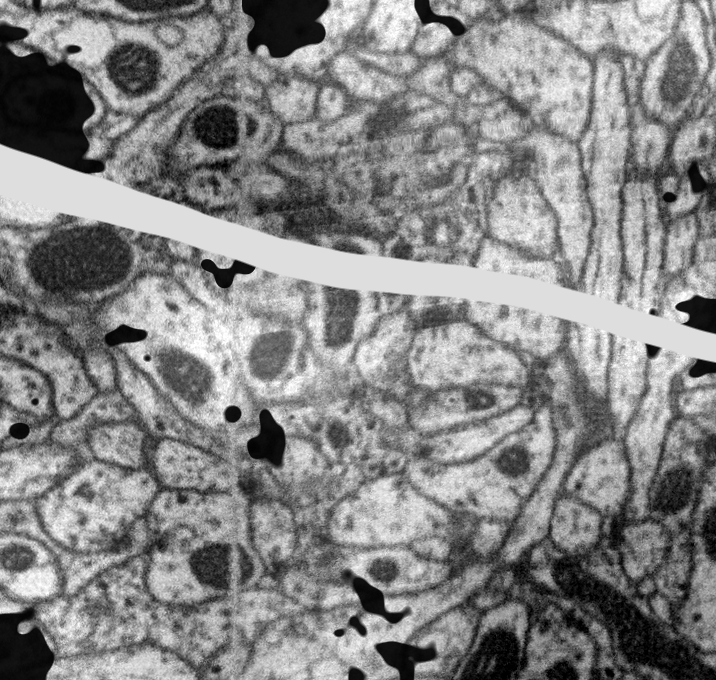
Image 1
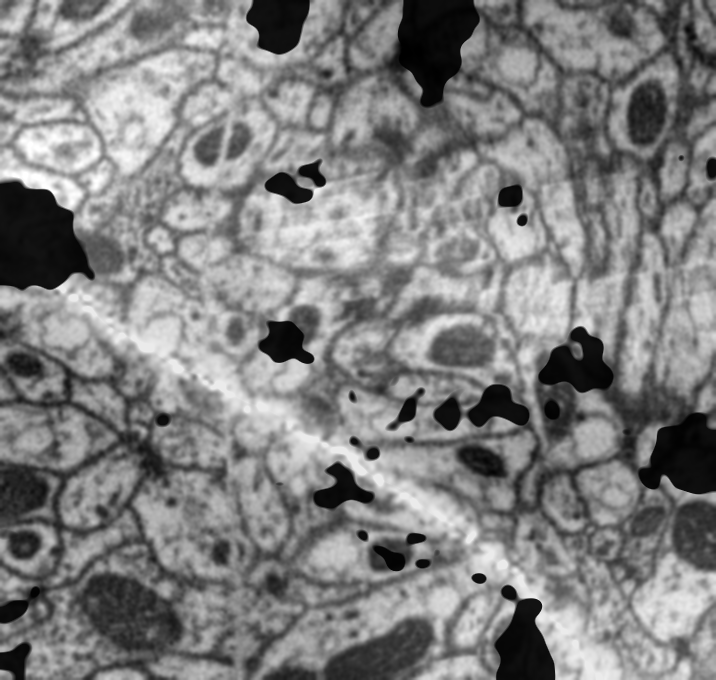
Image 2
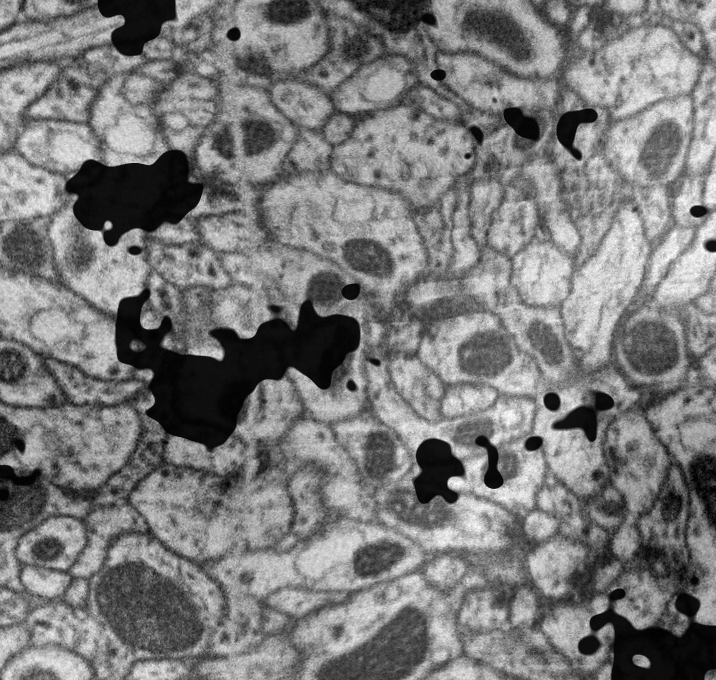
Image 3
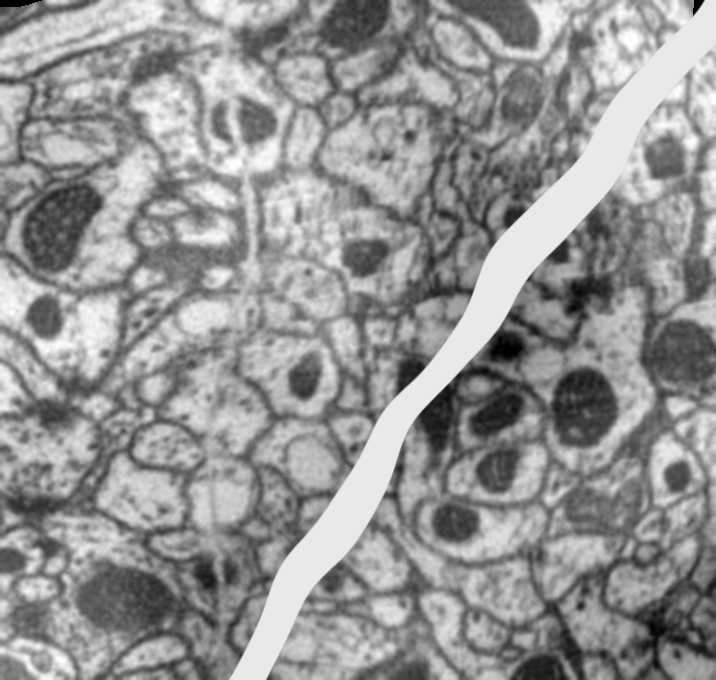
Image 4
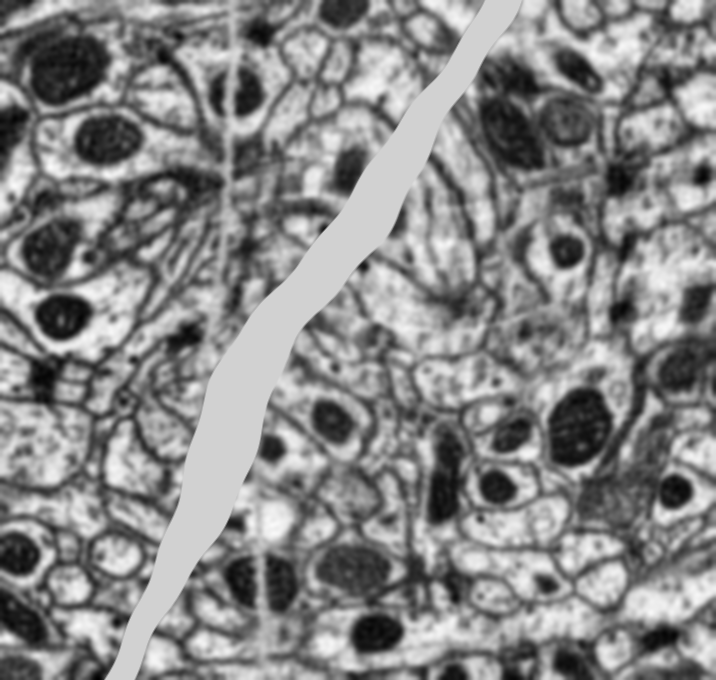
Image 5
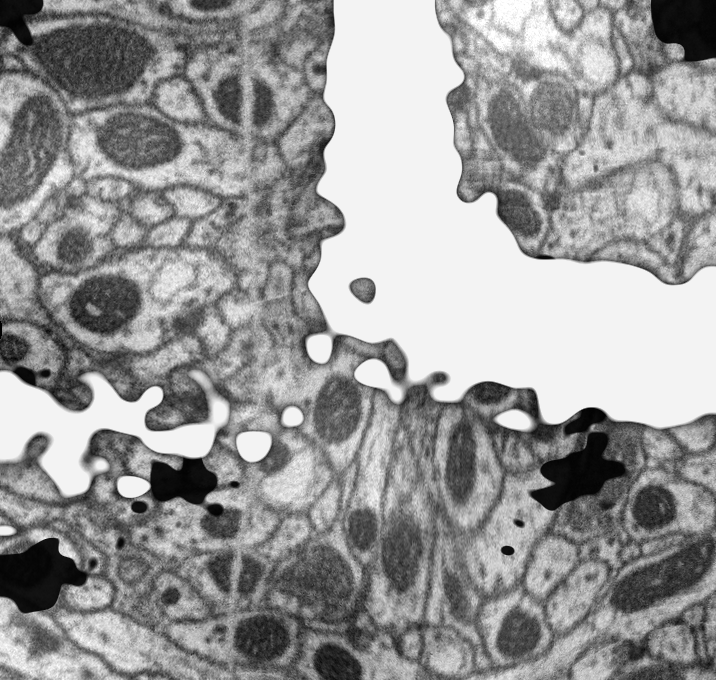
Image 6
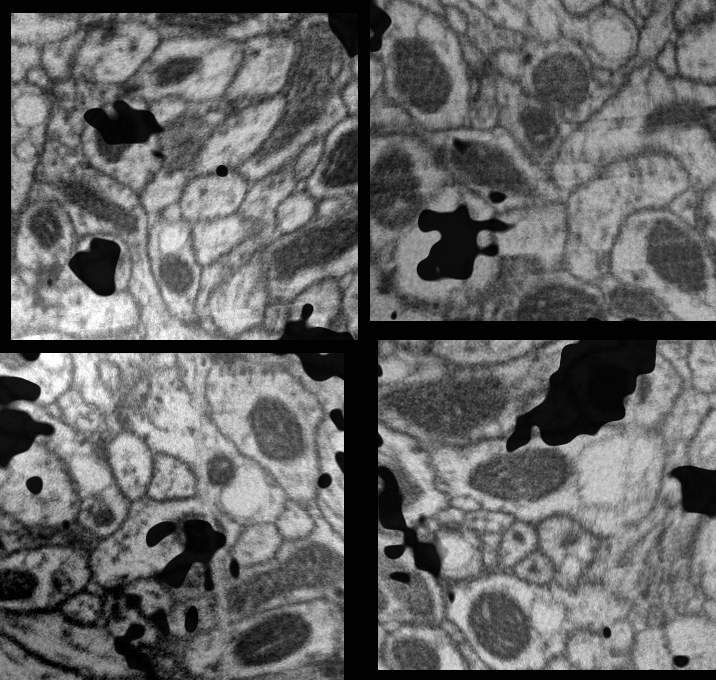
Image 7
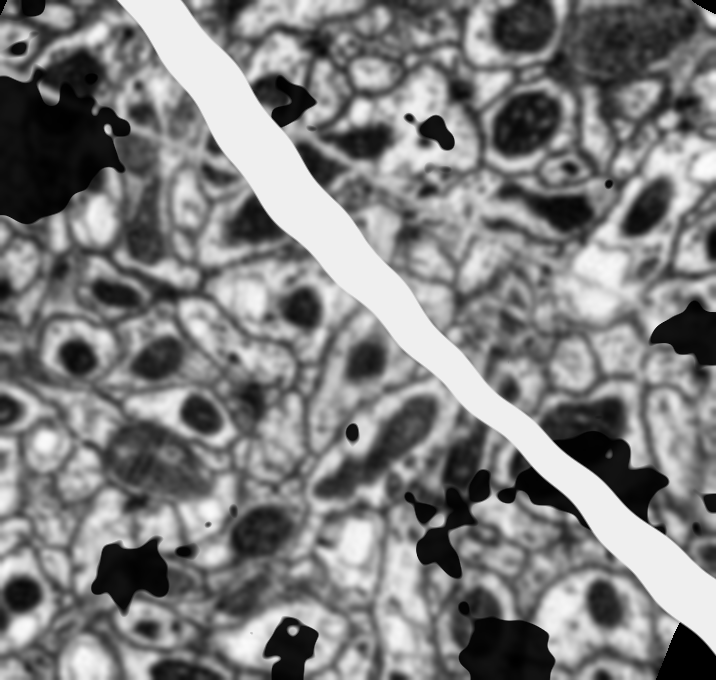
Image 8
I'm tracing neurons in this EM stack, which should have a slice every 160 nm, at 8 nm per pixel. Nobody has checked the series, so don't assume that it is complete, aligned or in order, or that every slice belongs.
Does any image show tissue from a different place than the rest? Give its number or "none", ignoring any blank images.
none

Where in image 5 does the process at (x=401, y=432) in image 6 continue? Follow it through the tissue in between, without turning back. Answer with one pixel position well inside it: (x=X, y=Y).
(x=407, y=470)

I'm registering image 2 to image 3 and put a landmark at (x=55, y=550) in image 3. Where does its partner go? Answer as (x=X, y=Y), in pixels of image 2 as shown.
(x=37, y=555)

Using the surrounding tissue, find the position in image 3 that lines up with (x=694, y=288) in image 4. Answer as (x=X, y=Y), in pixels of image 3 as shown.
(x=663, y=286)

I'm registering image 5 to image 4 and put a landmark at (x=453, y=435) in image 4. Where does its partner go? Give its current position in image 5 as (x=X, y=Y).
(x=462, y=457)

